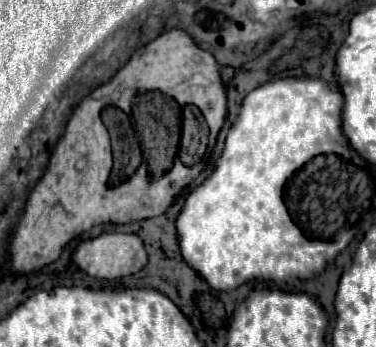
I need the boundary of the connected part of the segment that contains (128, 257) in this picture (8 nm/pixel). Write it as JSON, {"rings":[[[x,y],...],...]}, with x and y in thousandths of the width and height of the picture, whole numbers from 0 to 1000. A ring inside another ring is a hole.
{"rings":[[[274,671],[253,689],[221,695],[205,712],[194,746],[242,798],[316,804],[316,798],[332,798],[332,793],[348,793],[348,787],[364,787],[370,775],[380,775],[391,764],[391,723],[386,723],[380,689],[354,671]]]}

